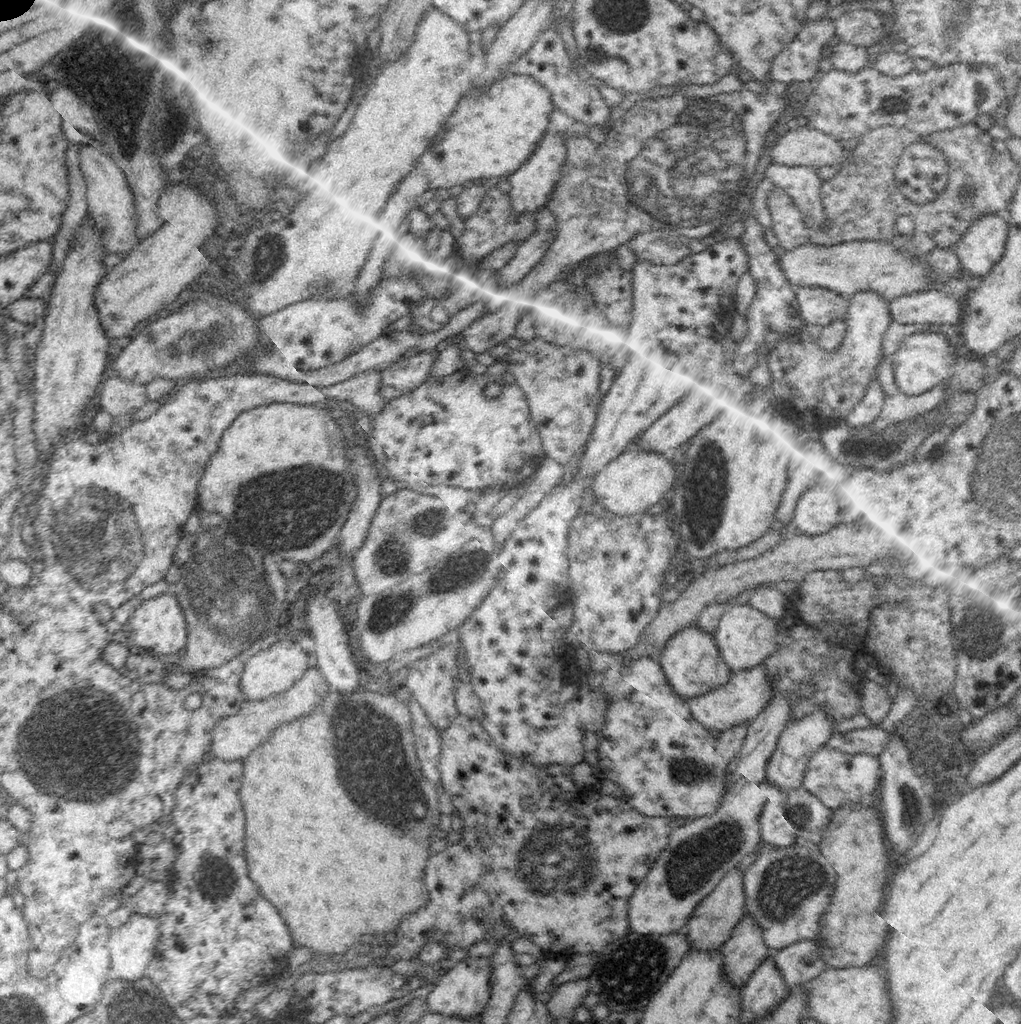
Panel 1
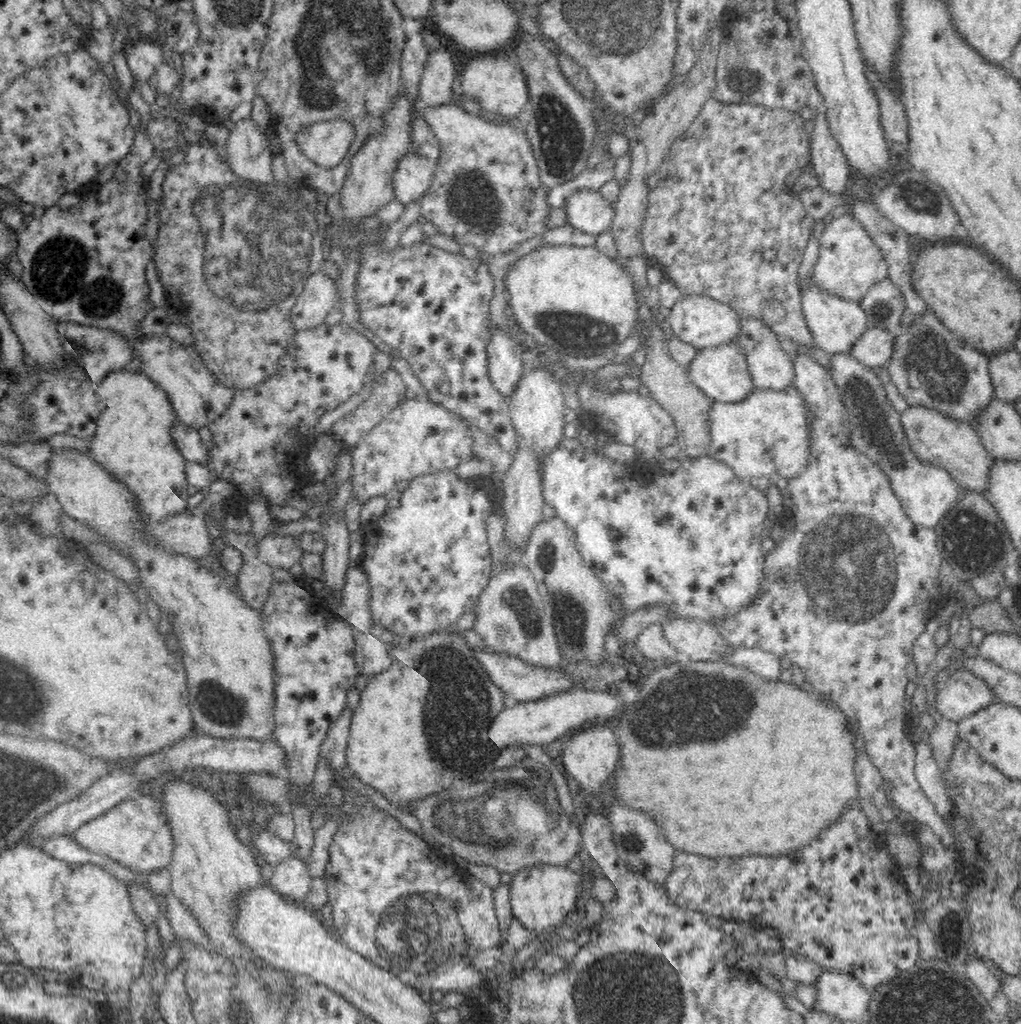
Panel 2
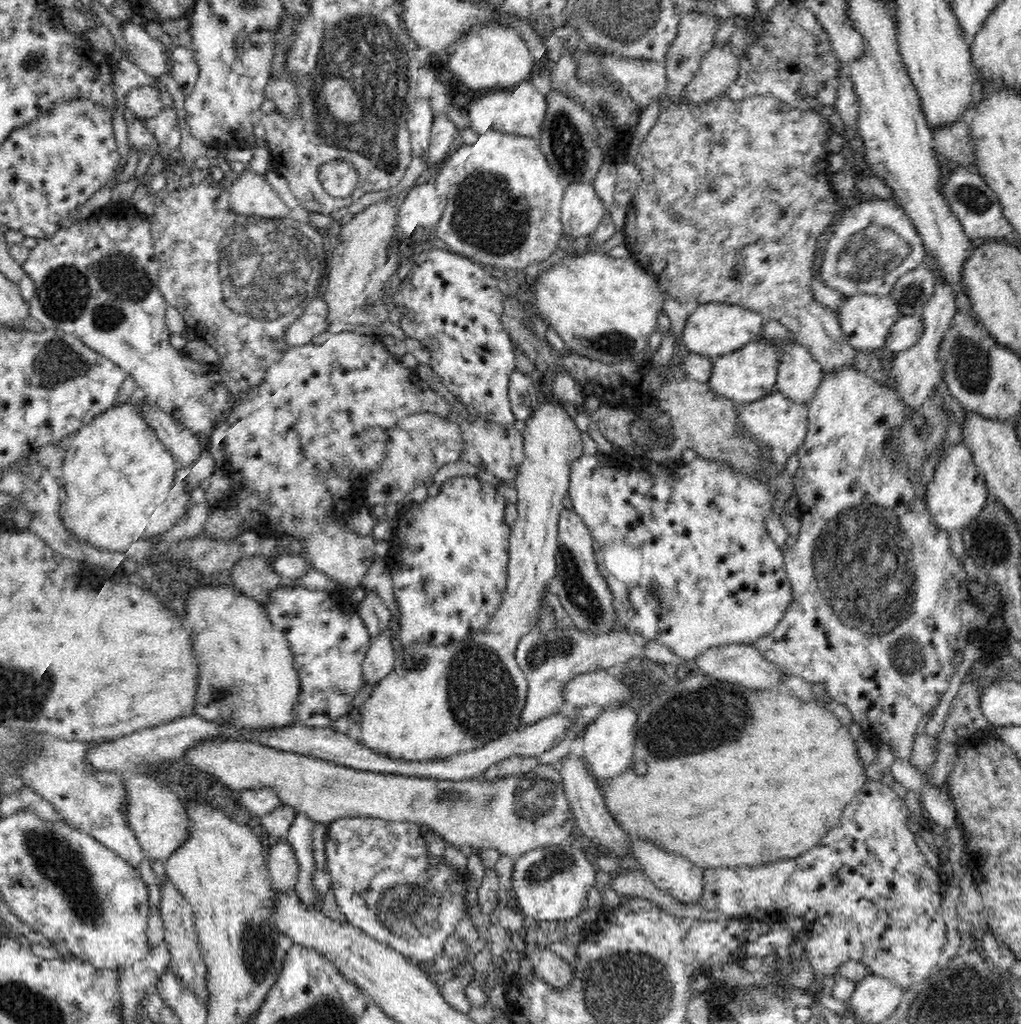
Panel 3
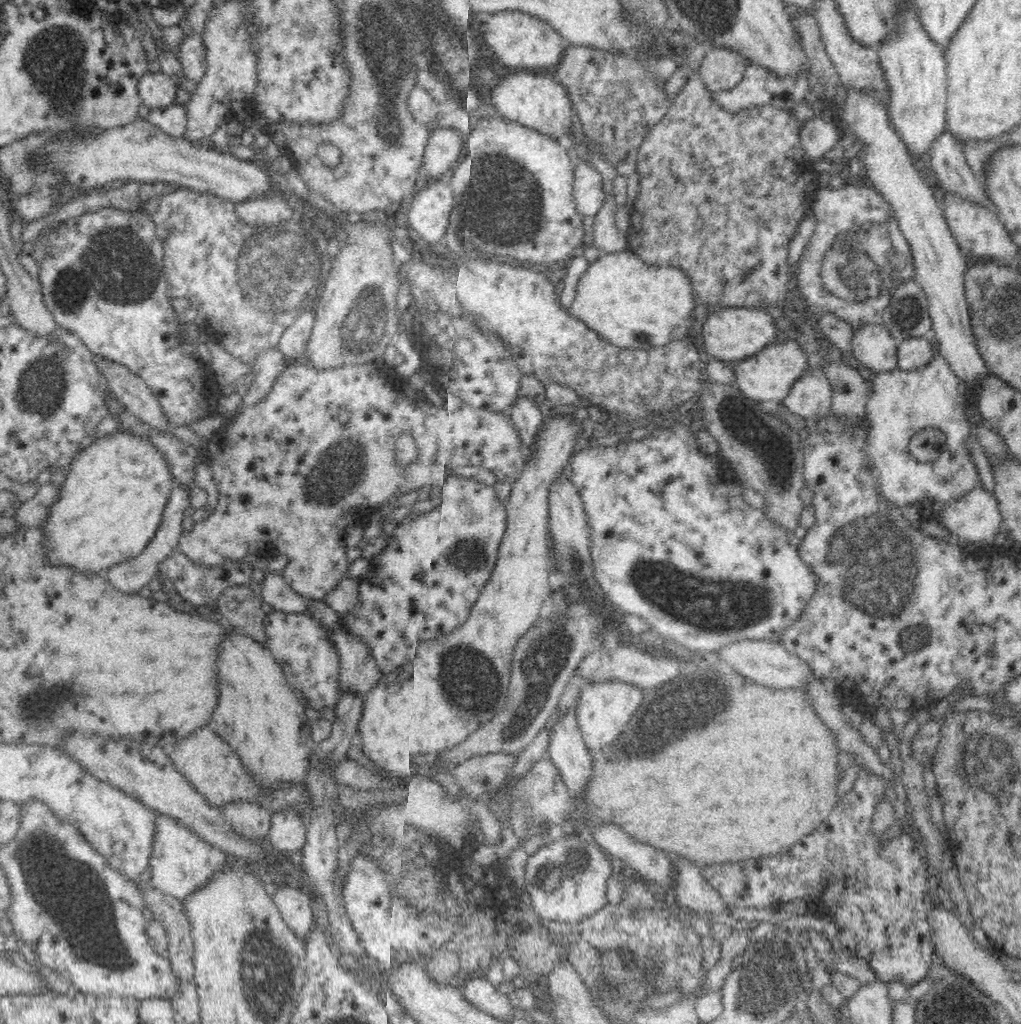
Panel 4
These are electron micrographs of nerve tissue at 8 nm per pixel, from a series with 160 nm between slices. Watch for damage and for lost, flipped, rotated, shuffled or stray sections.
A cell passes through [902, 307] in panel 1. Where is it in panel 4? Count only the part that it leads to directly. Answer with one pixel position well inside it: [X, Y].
[444, 149]

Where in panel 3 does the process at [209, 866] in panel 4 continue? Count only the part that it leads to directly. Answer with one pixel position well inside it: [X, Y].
[156, 815]

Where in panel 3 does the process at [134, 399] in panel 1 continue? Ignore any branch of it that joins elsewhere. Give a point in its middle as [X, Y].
[283, 865]

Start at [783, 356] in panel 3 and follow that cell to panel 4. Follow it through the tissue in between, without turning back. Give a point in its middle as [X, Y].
[811, 395]

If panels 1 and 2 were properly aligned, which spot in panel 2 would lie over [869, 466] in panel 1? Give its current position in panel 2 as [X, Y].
[571, 148]

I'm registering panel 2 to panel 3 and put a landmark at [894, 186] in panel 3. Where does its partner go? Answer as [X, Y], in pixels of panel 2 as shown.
[865, 190]

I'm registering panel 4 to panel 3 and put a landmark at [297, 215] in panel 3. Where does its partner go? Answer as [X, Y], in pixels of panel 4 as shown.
[299, 206]

